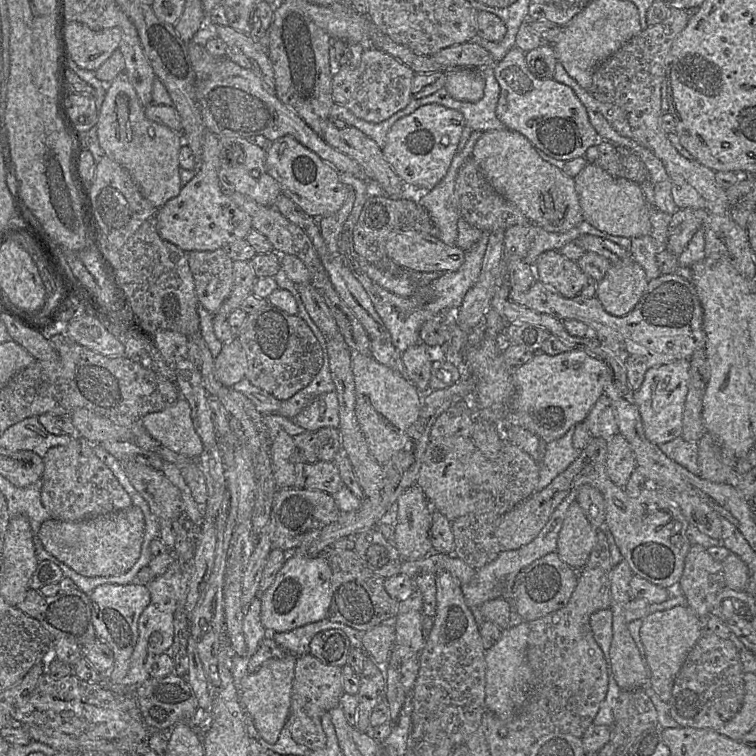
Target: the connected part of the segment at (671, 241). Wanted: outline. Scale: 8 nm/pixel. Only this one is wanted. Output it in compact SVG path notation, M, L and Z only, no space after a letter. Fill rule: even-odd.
M682 208L671 214L666 249L676 256L682 254L694 234L702 229L706 217L703 209Z

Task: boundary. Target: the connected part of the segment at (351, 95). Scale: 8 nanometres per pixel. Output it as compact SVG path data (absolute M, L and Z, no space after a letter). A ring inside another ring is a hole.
M365 48L357 67L341 66L332 78L335 104L351 111L357 118L380 123L402 111L412 99L411 86L415 73L394 57L375 48Z

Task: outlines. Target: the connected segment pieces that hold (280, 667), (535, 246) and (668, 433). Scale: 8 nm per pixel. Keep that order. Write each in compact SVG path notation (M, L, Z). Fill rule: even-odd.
M287 654L283 658L269 659L256 672L247 672L241 681L241 706L253 719L261 737L270 744L277 742L290 715L297 658L294 654Z
M582 220L575 227L564 232L549 232L540 226L535 225L535 236L527 255L523 258L523 261L530 266L533 266L537 257L542 252L547 250L559 251L568 242L585 234L608 239L626 250L629 250L632 244L632 238L608 234L595 228L585 220Z
M677 360L647 370L640 388L633 392L632 401L638 408L644 434L650 442L660 445L681 435L689 379L688 360Z

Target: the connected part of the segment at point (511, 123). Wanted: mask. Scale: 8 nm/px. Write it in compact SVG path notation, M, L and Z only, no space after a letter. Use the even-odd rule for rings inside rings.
M517 46L494 64L493 71L500 85L496 116L507 129L524 135L539 152L568 161L584 157L586 150L601 140L572 88L554 79L536 78L527 67L525 52Z

